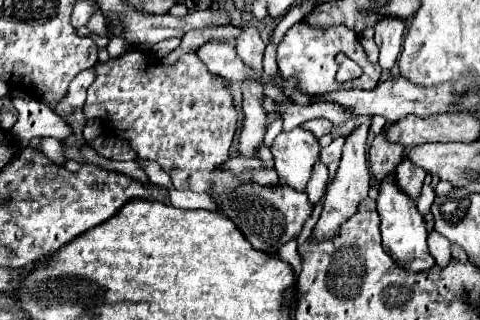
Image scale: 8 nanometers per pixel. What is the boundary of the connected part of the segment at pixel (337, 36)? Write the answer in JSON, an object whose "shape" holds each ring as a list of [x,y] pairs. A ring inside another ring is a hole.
{"shape":[[[295,24],[291,26],[285,36],[281,38],[279,46],[277,46],[277,66],[279,72],[289,78],[289,76],[297,76],[299,78],[299,88],[307,94],[327,94],[331,90],[339,90],[339,88],[363,88],[363,90],[373,90],[379,80],[381,80],[381,66],[373,64],[367,60],[367,54],[363,50],[363,46],[359,44],[359,36],[355,34],[355,30],[349,30],[347,26],[329,26],[329,28],[321,28],[321,26],[307,26],[307,24]],[[343,52],[347,58],[355,60],[361,68],[363,68],[363,76],[355,78],[351,82],[339,84],[335,80],[335,72],[337,72],[337,62],[335,56]]]}

